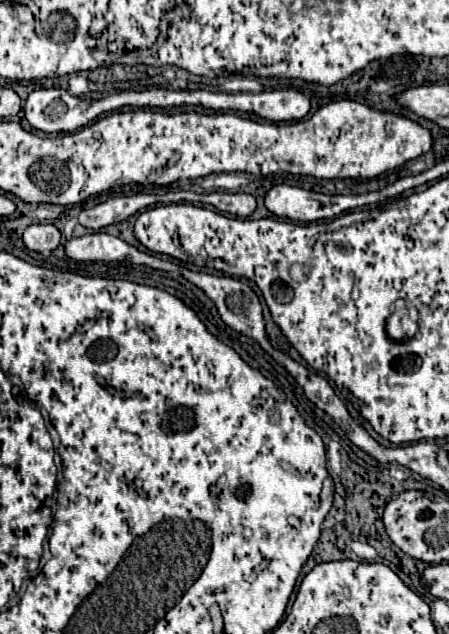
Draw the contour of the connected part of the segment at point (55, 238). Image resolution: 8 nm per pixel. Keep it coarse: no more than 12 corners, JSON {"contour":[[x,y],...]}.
{"contour":[[52,223],[30,225],[22,239],[28,249],[42,253],[60,245]]}

